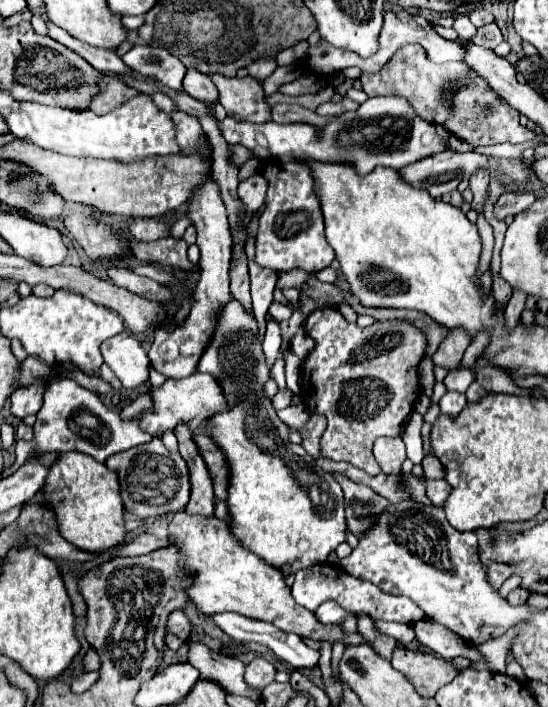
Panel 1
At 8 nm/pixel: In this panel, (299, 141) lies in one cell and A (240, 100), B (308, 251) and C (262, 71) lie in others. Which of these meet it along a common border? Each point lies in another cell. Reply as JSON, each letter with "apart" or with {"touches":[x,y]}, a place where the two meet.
{"A":{"touches":[248,120]},"B":{"touches":[285,160]},"C":"apart"}

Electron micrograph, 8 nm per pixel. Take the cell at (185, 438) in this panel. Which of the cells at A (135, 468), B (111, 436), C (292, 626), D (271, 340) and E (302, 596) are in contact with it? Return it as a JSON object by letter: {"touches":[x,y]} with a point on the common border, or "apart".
{"A":{"touches":[188,478]},"B":"apart","C":{"touches":[198,514]},"D":"apart","E":"apart"}

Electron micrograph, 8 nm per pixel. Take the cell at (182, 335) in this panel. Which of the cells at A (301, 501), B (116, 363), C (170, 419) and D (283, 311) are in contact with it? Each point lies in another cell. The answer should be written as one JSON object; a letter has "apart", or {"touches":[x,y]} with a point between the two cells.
{"A":{"touches":[211,333]},"B":{"touches":[148,357]},"C":{"touches":[180,378]},"D":"apart"}

